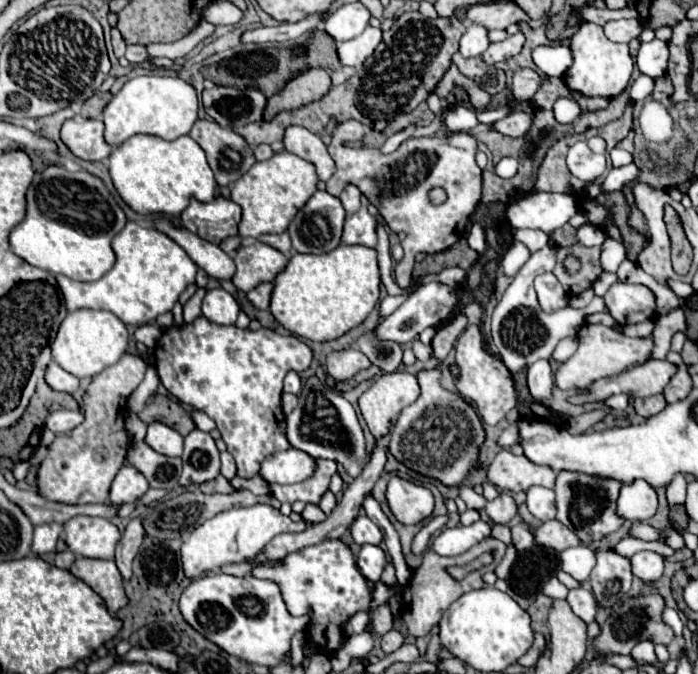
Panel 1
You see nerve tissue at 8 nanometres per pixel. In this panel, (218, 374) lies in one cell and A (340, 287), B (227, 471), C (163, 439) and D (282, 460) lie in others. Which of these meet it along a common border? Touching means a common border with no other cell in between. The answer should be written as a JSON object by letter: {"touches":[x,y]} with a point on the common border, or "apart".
{"A":{"touches":[292,334]},"B":{"touches":[234,461]},"C":"apart","D":{"touches":[269,455]}}

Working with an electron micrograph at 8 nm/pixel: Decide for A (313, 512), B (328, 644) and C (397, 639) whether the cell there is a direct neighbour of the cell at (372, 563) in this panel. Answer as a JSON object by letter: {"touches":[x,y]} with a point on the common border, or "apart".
{"A":"apart","B":{"touches":[359,569]},"C":"apart"}

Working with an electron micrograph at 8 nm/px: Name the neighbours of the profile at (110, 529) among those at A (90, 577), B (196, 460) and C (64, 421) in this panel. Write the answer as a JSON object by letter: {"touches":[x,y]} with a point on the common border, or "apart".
{"A":{"touches":[95,558]},"B":"apart","C":"apart"}

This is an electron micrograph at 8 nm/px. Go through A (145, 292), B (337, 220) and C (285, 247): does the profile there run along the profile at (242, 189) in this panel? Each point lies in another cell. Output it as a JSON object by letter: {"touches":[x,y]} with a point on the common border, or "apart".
{"A":"apart","B":{"touches":[301,208]},"C":{"touches":[272,233]}}

